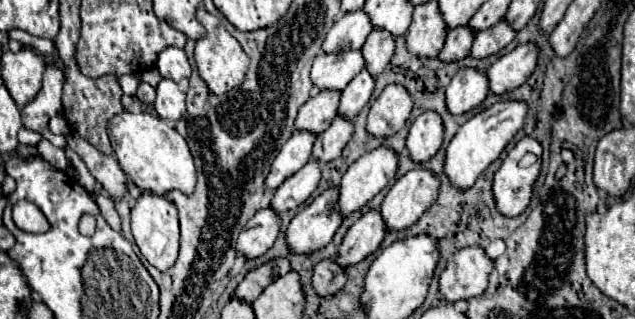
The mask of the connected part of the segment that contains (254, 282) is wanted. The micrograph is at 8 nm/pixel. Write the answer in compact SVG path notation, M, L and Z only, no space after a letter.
M277 258L271 260L259 268L255 268L253 272L249 272L243 282L235 288L233 298L245 298L245 302L255 302L257 296L261 294L261 290L265 290L265 286L269 286L269 282L277 280L281 274L287 274L291 270L289 260L287 258Z

